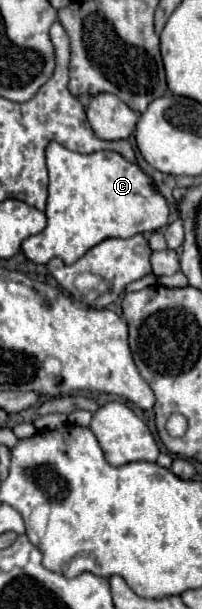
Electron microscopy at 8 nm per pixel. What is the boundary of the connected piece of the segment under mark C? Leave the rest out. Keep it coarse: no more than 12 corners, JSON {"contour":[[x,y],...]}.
{"contour":[[50,142],[36,264],[168,224],[168,202],[114,150]]}

